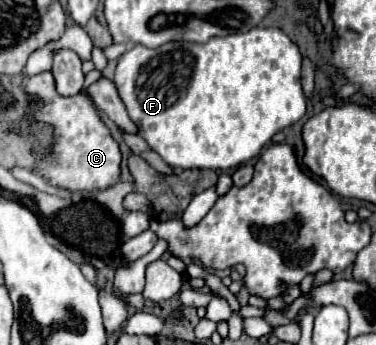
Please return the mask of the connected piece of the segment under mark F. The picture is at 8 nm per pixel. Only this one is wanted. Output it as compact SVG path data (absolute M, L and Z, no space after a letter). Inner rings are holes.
M255 27L247 33L235 33L235 35L227 35L227 37L213 37L207 43L165 43L157 49L149 49L145 45L135 45L133 49L125 51L119 61L117 61L117 69L115 69L115 87L119 91L121 101L127 107L127 113L131 117L131 121L139 127L143 139L147 141L147 145L157 151L163 161L171 167L179 167L179 169L233 169L239 167L243 163L247 163L249 159L257 157L261 153L261 149L265 147L265 143L271 141L271 137L289 127L291 123L299 121L305 115L305 93L301 87L301 53L299 47L281 31L275 27Z

